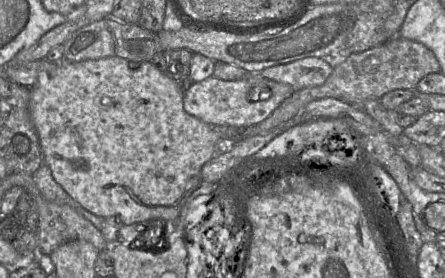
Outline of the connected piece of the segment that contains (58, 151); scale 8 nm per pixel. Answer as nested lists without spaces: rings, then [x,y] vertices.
[[[117,56],[80,62],[62,59],[54,70],[40,73],[37,83],[30,88],[29,111],[39,137],[43,161],[50,168],[55,181],[82,207],[98,217],[119,216],[123,225],[175,220],[186,200],[201,184],[202,166],[217,153],[219,142],[219,135],[212,126],[184,110],[184,93],[174,79],[147,61],[132,63]]]

